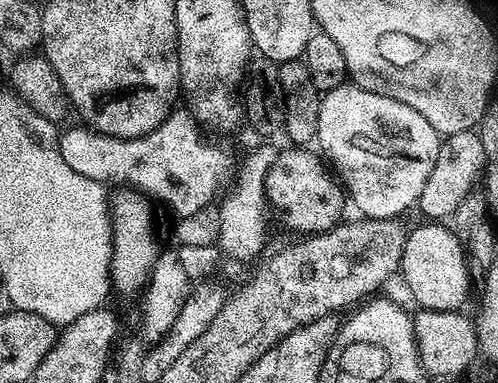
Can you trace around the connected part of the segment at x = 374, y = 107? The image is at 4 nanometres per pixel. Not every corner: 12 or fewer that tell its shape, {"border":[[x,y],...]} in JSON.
{"border":[[345,84],[320,99],[319,153],[365,218],[419,203],[426,116]]}

